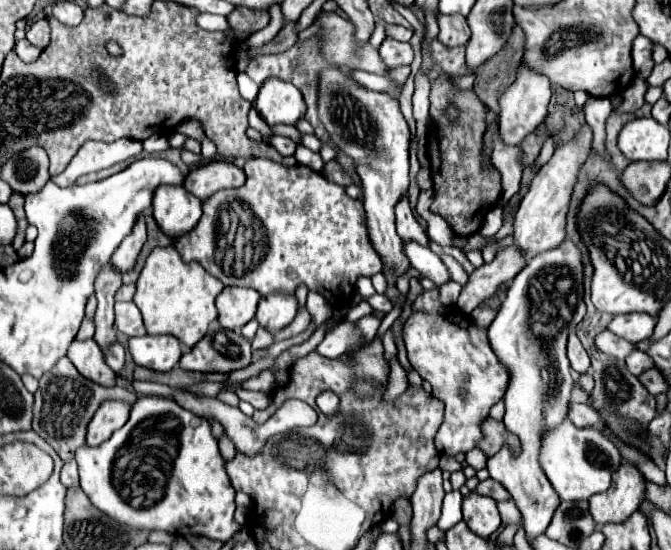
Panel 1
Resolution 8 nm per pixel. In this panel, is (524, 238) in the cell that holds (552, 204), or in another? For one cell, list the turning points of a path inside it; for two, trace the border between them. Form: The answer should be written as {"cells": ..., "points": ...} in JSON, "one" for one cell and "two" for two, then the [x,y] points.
{"cells":"one","points":[[535,221]]}

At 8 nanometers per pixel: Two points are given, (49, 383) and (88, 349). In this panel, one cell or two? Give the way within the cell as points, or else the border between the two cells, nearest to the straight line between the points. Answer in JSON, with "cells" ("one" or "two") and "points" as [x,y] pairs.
{"cells":"two","points":[[66,357],[77,368],[79,374],[88,378],[91,382],[96,382],[106,387],[113,387],[118,383]]}

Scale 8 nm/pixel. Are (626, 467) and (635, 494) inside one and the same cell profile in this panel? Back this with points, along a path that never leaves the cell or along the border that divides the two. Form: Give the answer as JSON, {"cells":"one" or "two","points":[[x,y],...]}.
{"cells":"one","points":[[631,481]]}

